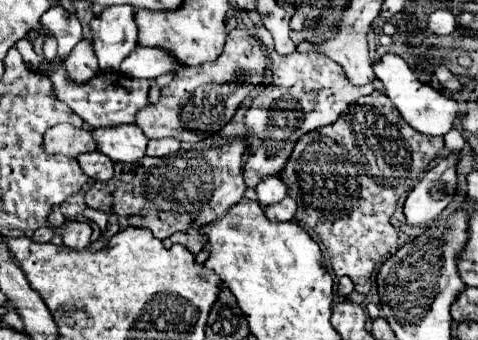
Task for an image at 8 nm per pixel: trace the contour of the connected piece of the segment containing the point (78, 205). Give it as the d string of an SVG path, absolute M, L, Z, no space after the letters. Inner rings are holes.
M83 192L71 196L67 202L61 204L61 212L67 216L67 218L73 218L73 216L79 216L83 214L85 210L85 202L83 202Z

